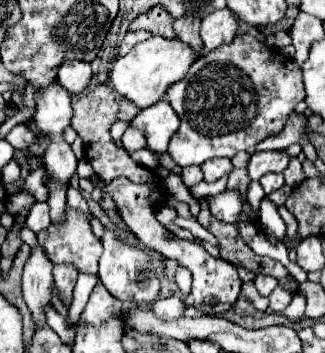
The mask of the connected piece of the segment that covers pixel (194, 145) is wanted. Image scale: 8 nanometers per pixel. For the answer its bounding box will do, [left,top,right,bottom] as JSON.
[167,34,305,168]

